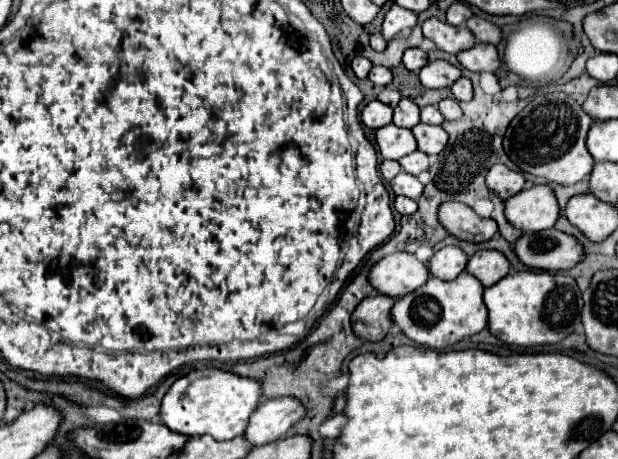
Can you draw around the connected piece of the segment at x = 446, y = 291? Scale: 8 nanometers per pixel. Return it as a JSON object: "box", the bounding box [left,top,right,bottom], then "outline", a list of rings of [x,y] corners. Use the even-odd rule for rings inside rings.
{"box":[390,272,488,350],"outline":[[[466,272],[460,274],[460,278],[454,278],[452,282],[428,278],[424,286],[394,302],[390,318],[402,330],[402,334],[414,340],[416,344],[432,350],[444,350],[448,346],[454,346],[462,338],[474,336],[482,328],[486,328],[488,312],[482,302],[482,292],[484,288],[480,286],[480,282],[476,282],[476,278]]]}

